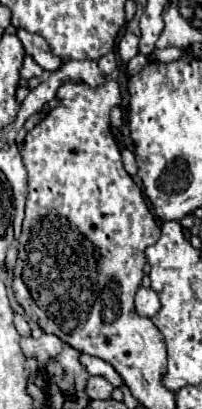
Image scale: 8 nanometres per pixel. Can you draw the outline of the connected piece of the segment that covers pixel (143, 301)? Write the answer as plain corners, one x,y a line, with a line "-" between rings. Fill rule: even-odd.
139,288
137,294
135,294
135,308
141,316
147,316
147,318
153,318
159,310
159,296
155,294
153,288

